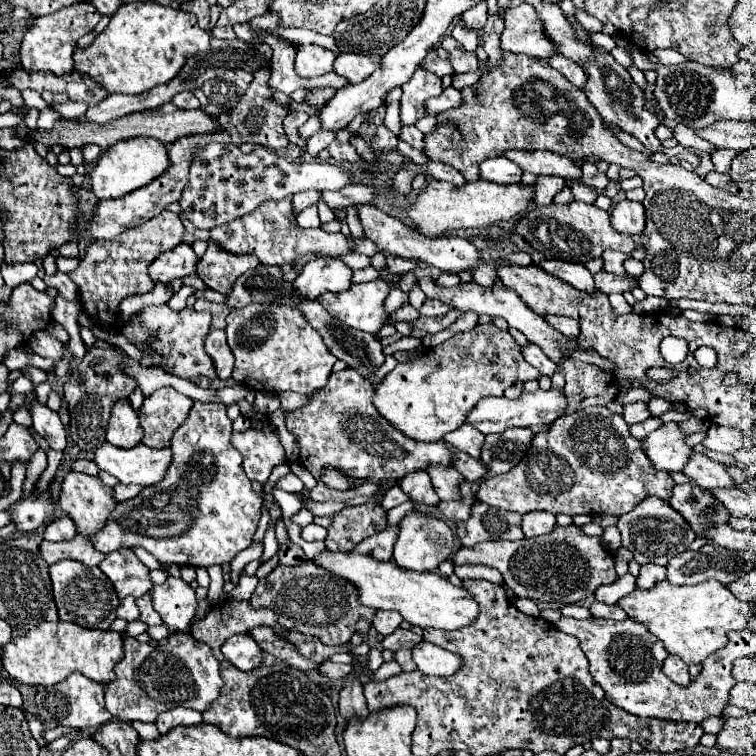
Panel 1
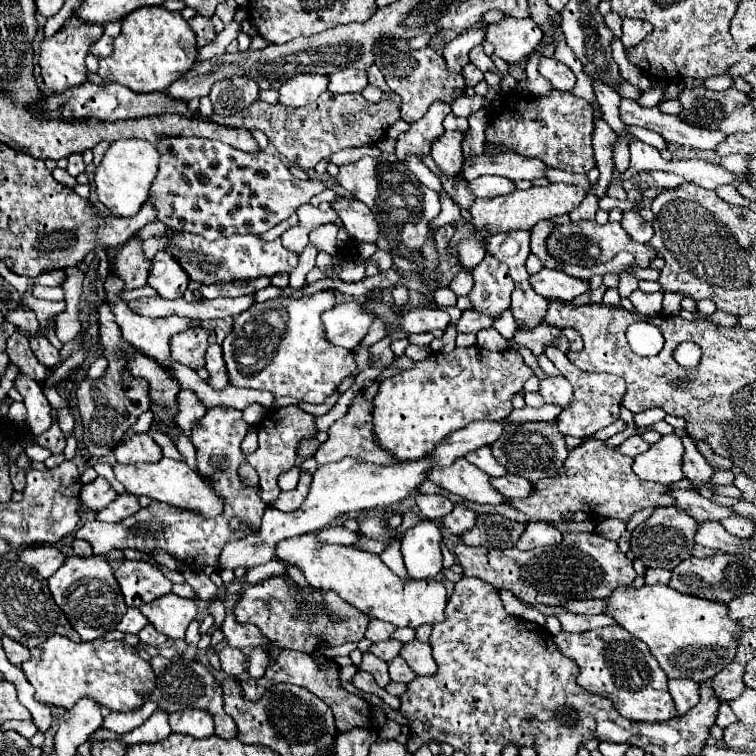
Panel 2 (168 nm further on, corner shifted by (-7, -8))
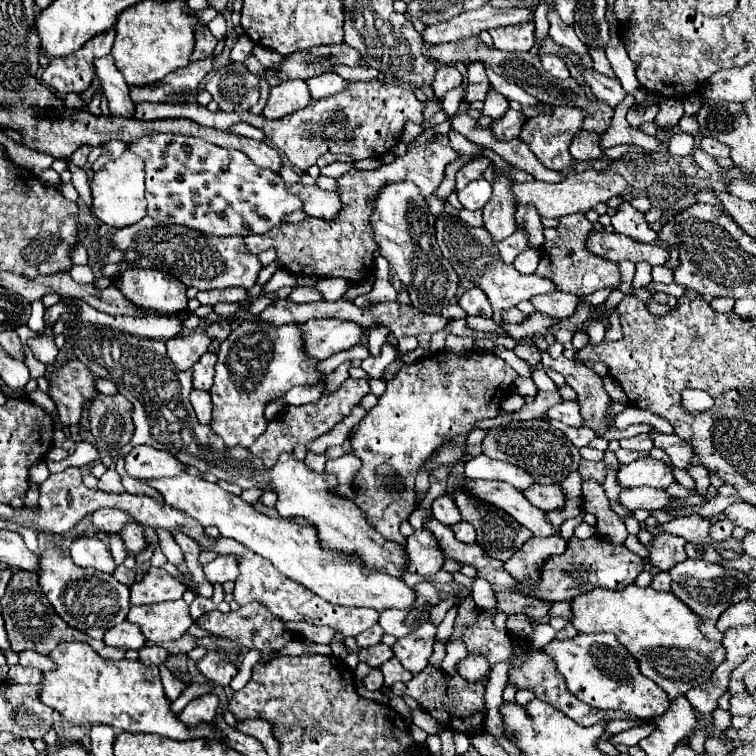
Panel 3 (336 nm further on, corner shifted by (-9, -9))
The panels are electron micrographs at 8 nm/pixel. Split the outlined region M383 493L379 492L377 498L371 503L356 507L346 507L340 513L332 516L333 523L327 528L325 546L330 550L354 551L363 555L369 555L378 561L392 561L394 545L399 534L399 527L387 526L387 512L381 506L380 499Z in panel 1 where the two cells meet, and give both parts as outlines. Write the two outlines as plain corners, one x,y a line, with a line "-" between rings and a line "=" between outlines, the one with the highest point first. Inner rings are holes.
379,492
371,503
346,507
332,516
333,523
327,528
325,538
327,549
350,552
361,541
383,532
387,526
387,512
380,503
382,496
=
386,526
383,532
375,533
374,536
358,543
353,551
354,553
369,555
378,561
392,561
398,534
398,526

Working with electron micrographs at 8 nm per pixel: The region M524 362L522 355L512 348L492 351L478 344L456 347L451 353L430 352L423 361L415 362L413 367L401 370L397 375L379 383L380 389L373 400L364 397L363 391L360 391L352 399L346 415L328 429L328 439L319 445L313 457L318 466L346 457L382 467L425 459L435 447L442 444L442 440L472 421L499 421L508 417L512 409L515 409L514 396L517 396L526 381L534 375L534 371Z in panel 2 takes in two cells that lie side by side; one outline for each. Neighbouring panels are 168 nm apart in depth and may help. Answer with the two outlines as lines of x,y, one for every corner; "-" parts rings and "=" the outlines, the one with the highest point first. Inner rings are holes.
478,344
456,347
451,353
430,352
423,361
415,362
413,367
379,383
380,389
373,399
373,429
378,444
385,452
393,453
399,462
416,461
427,458
435,447
442,444
442,440
472,421
504,420
515,409
514,396
534,375
534,371
524,362
522,355
512,348
492,351
=
360,391
352,399
352,405
348,407
348,411
345,413
346,415
340,417
328,429
328,439
319,445
320,447
313,454
318,466
334,463
346,457
382,467
398,463
399,461
394,457
393,453
385,452
385,449
378,444
378,438
376,438
373,429
373,411
373,400
364,397
363,391

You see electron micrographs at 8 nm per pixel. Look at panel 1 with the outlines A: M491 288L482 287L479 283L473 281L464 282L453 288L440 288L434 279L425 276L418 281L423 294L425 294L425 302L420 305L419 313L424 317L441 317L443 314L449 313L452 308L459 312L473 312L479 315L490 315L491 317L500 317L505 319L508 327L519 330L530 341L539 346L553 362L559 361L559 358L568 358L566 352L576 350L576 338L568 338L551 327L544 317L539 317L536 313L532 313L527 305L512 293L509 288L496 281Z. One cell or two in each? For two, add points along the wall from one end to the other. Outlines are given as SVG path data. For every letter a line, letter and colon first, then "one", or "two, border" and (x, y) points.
A: two, border (426, 298), (439, 298), (452, 307)

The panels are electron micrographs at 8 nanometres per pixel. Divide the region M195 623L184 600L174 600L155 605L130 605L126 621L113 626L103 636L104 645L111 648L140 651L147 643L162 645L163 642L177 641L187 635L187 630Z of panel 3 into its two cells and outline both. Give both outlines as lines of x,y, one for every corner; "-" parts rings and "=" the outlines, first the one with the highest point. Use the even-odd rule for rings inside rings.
184,600
167,601
155,605
130,605
126,621
140,626
140,631
144,634
147,643
156,645
177,641
187,635
186,631
195,623
190,614
189,604
=
124,621
117,626
113,626
103,636
104,645
111,648
119,648
124,650
140,651
141,647
147,644
144,634
140,631
137,624

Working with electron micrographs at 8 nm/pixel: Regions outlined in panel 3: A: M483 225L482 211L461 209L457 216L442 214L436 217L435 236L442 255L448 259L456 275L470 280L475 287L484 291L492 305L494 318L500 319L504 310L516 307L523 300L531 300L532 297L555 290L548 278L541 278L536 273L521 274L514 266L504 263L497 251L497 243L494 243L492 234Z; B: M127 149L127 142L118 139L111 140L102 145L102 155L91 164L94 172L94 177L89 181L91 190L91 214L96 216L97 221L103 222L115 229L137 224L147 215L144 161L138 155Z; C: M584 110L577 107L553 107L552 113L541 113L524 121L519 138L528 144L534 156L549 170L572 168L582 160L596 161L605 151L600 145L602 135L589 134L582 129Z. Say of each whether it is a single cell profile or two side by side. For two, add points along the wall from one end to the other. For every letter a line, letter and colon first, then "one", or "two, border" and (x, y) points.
A: two, border (459, 214), (467, 223), (482, 227)
B: two, border (126, 150), (115, 159), (107, 161), (94, 173)
C: two, border (582, 130), (580, 129), (571, 138), (567, 148), (569, 153), (577, 160)

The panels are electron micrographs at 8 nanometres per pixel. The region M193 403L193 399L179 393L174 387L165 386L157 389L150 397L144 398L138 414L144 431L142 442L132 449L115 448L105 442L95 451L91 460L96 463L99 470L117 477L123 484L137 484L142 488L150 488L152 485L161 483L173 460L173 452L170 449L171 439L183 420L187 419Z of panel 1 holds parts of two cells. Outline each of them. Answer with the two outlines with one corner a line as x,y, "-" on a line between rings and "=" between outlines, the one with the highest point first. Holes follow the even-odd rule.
169,386
144,398
138,414
144,431
142,443
156,449
170,447
175,431
187,419
193,403
193,399
=
105,442
91,457
99,470
106,471
123,484
150,488
161,483
173,460
170,447
156,449
142,442
132,449
115,448

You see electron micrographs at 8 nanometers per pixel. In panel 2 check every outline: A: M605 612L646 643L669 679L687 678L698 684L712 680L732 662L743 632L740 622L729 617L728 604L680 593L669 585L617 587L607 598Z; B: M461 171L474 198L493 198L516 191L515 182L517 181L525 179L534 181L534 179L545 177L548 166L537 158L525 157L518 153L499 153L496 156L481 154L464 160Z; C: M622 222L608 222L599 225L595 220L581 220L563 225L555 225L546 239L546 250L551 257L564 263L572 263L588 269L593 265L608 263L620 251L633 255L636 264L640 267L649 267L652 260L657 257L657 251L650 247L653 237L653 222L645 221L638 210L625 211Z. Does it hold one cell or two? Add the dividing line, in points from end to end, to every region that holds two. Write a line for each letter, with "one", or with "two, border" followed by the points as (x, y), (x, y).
A: one
B: two, border (468, 182), (481, 174), (507, 176), (514, 182)
C: two, border (621, 223), (623, 230), (630, 237), (638, 242), (648, 244)

